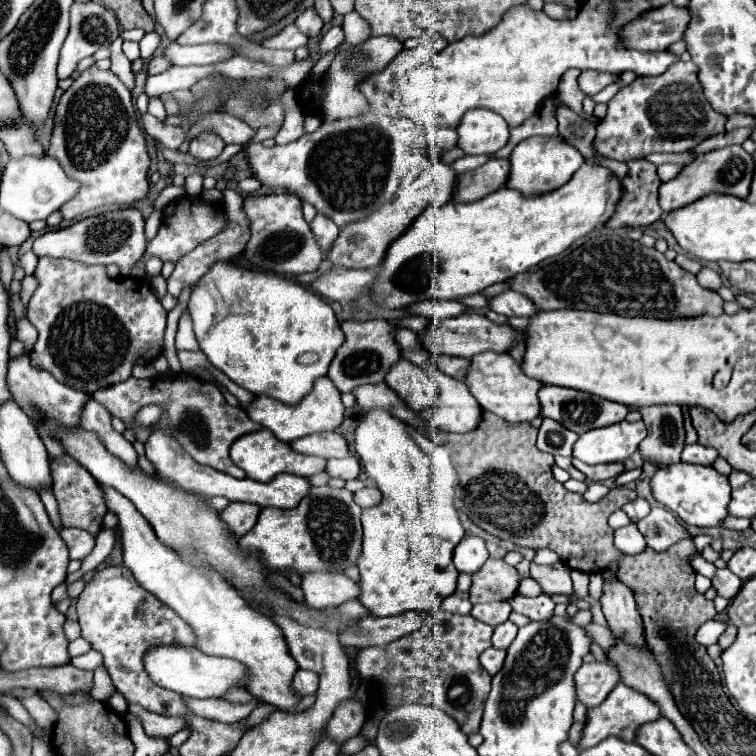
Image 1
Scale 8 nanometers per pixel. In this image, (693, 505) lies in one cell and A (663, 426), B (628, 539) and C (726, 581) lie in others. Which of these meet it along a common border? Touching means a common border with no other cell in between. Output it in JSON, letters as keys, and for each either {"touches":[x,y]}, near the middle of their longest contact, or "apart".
{"A":{"touches":[669,463]},"B":"apart","C":"apart"}

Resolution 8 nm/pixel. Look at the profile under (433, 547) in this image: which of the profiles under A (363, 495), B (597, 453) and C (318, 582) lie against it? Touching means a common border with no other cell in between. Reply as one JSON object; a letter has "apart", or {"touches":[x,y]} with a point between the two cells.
{"A":{"touches":[376,490]},"B":"apart","C":{"touches":[360,590]}}

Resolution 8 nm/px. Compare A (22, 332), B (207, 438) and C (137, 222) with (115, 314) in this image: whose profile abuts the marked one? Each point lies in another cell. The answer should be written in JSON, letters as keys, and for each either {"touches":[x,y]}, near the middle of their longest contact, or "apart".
{"A":{"touches":[37,333]},"B":{"touches":[111,385]},"C":{"touches":[72,260]}}

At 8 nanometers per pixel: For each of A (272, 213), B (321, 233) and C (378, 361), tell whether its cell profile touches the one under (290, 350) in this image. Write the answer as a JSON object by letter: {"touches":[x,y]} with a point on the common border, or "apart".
{"A":{"touches":[270,271]},"B":"apart","C":{"touches":[338,347]}}

